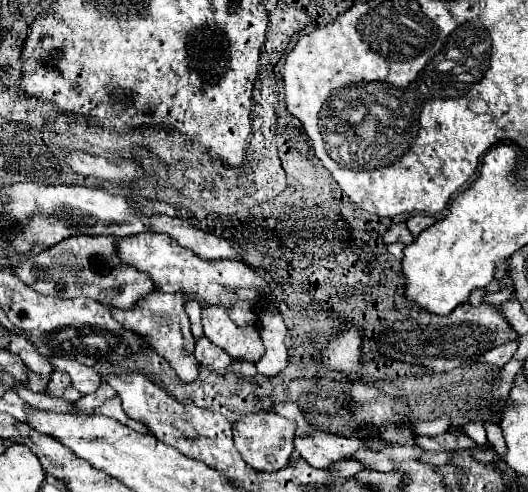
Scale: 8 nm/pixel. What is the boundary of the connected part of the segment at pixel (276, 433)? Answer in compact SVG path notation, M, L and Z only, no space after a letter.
M252 412L244 414L236 424L234 424L234 446L244 458L248 466L254 470L262 472L276 472L282 466L288 464L290 454L292 454L292 440L296 432L296 424L292 420L286 420L278 416L276 412Z

